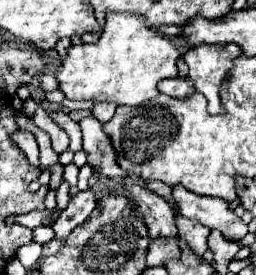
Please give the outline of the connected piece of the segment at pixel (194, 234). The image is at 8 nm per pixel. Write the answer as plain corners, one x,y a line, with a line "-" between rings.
177,216
175,224
179,228
179,238
189,242
197,256
203,256
207,252
207,236
211,230
207,226
201,226
197,220
189,220
183,216

